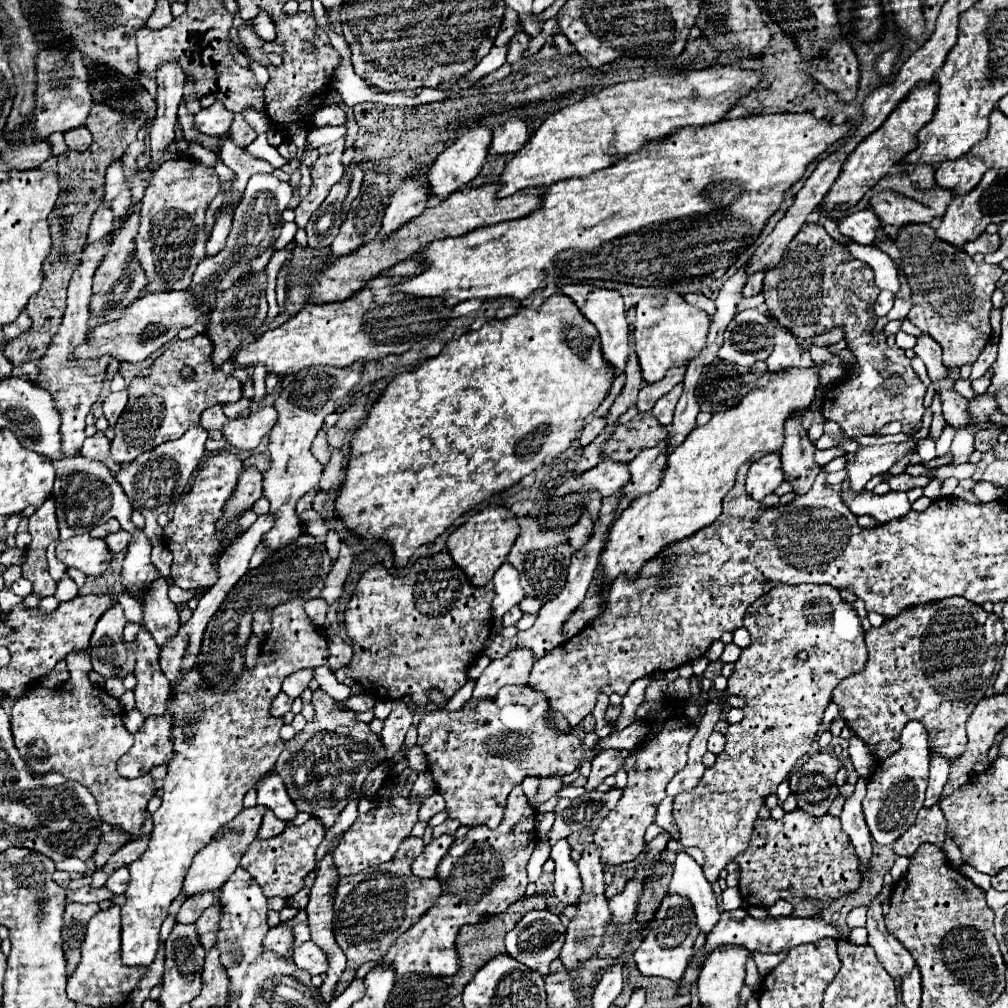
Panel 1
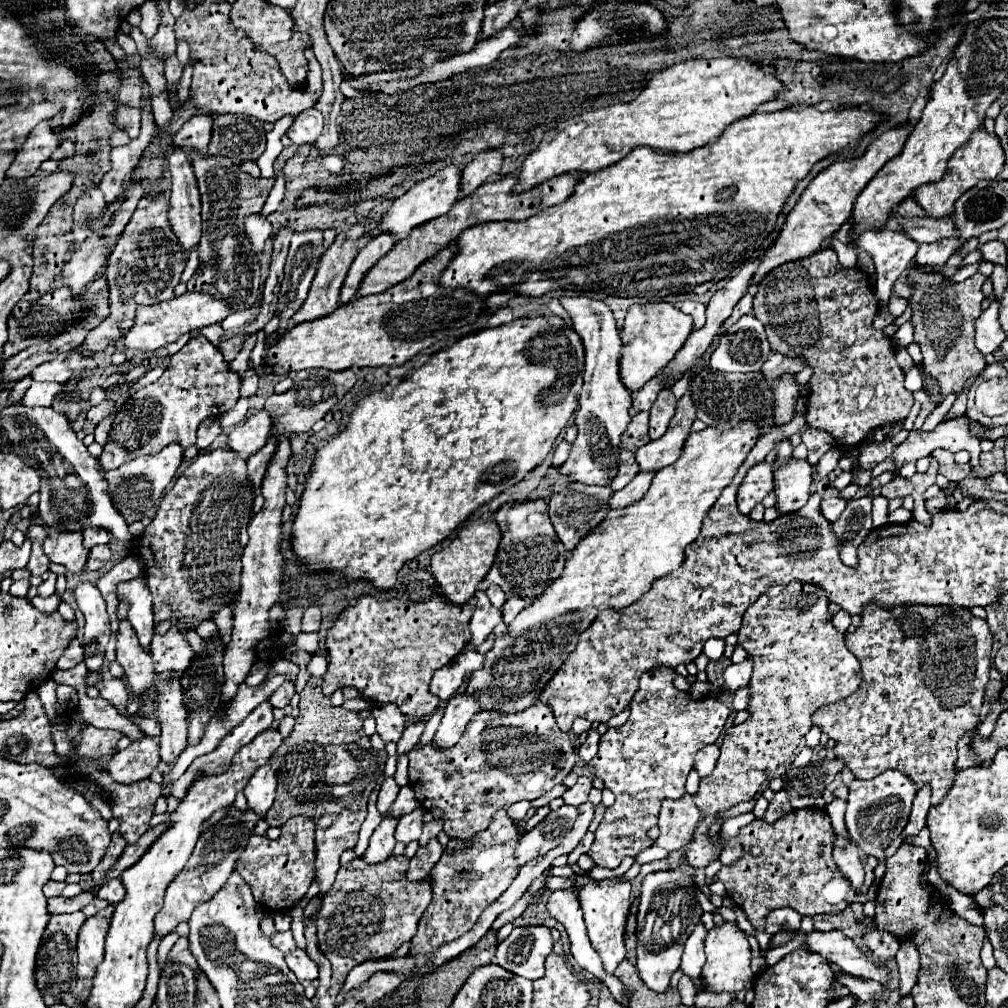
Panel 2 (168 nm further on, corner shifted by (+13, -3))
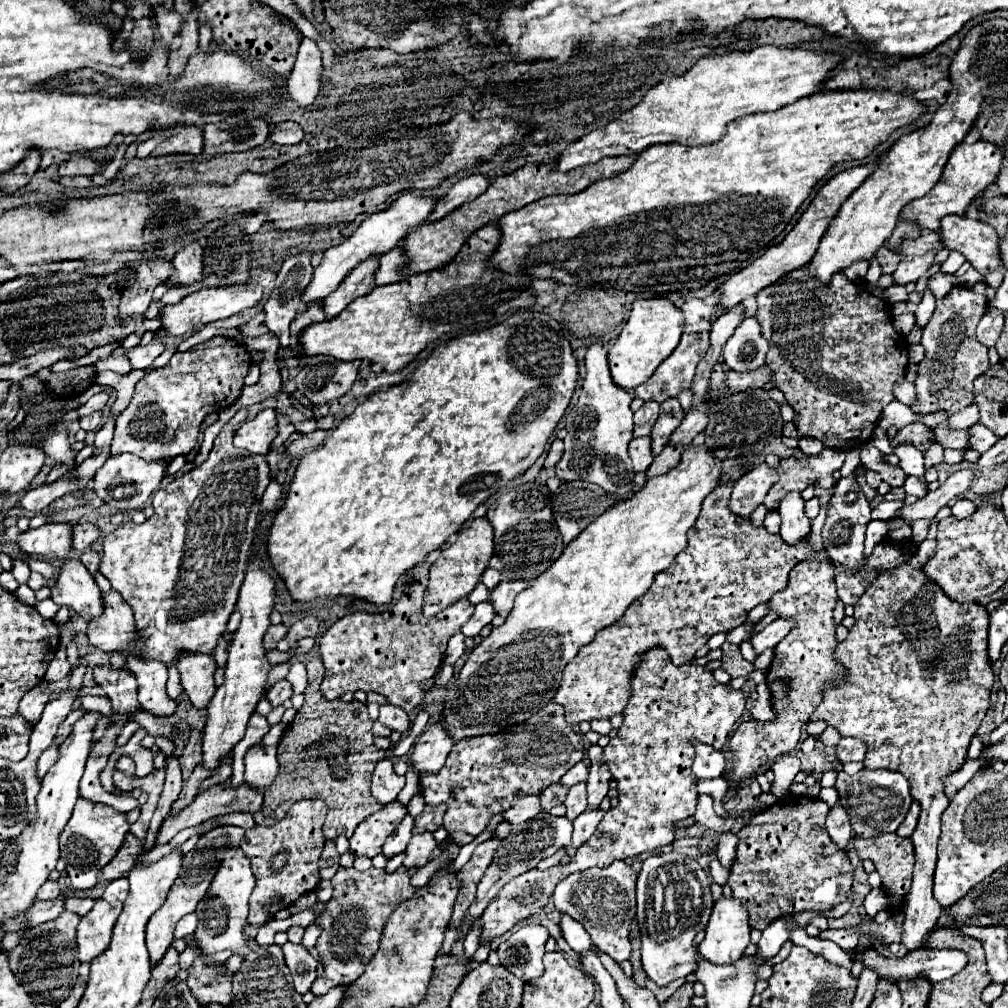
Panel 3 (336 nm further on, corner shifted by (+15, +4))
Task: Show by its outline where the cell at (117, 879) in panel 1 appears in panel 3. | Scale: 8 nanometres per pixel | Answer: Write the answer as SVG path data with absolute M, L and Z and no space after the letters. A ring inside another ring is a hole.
M117 878L117 880L113 880L113 882L107 884L103 898L107 902L113 902L113 900L123 902L127 898L127 894L129 894L129 882L127 882L127 878Z

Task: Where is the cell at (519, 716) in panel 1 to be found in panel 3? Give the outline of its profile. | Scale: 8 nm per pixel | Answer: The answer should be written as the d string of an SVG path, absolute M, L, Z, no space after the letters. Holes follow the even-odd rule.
M551 702L531 720L519 724L517 730L511 726L497 736L477 736L457 742L439 774L421 776L421 794L431 806L449 804L451 820L443 820L449 834L467 832L479 836L495 814L505 812L523 796L539 796L547 786L559 782L583 756L583 738L571 724L565 724L563 708Z

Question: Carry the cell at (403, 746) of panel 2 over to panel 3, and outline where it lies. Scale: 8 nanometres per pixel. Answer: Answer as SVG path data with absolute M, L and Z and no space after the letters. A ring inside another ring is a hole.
M311 658L307 664L309 686L305 690L305 704L297 710L295 720L285 728L285 734L277 746L279 772L277 780L263 792L261 812L253 814L255 824L271 826L277 824L291 804L305 798L325 800L329 814L323 826L325 838L337 838L339 834L353 836L357 824L383 808L371 796L371 776L379 760L385 758L385 752L375 748L371 734L371 718L367 706L361 702L343 702L343 700L325 700L319 692L323 678L323 664L319 658Z

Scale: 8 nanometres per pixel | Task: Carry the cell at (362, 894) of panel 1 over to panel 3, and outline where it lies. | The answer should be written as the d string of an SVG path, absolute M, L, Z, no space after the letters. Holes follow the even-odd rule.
M401 866L395 874L387 874L385 870L377 868L369 868L365 872L355 868L339 868L331 882L335 886L333 898L329 900L325 912L317 918L323 934L319 936L315 948L325 970L313 982L311 992L315 996L323 996L333 986L351 984L361 976L361 972L365 972L365 966L379 948L383 922L417 890L409 884L409 872L405 866Z

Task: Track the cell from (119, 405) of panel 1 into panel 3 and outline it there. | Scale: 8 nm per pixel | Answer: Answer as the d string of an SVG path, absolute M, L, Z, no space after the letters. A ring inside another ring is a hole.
M93 412L89 416L83 416L79 422L85 432L95 432L101 426L101 412Z

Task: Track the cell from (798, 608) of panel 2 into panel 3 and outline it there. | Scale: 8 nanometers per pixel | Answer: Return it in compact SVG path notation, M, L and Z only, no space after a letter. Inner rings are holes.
M821 508L819 516L811 522L809 542L817 556L813 560L805 560L791 570L789 584L785 590L777 592L769 600L769 610L777 612L781 618L793 618L797 626L775 646L775 660L767 670L767 684L773 694L773 710L777 714L775 722L743 722L737 732L729 740L729 748L733 754L733 770L725 774L731 784L739 784L743 780L753 778L753 774L765 764L773 764L777 758L791 754L797 748L803 726L809 722L809 716L821 702L821 692L827 682L839 682L845 676L841 664L835 662L835 622L833 608L837 602L835 590L835 566L829 562L823 550L821 528L825 522L825 510ZM779 668L785 668L785 676L781 676Z

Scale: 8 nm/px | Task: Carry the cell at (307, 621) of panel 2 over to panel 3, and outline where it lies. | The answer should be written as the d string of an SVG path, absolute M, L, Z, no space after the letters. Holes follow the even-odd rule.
M307 616L307 618L303 618L303 620L297 620L291 628L289 628L289 632L287 632L287 636L277 644L277 650L281 650L281 652L287 652L295 642L299 642L301 638L307 638L307 636L317 636L317 632L319 632L319 622L317 622L317 618L315 616Z

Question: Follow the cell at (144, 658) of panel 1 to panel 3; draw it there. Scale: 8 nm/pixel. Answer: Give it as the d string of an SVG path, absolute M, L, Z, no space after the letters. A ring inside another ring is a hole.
M103 592L103 614L87 624L87 638L91 646L101 648L103 652L121 652L125 648L133 648L133 610L119 592Z

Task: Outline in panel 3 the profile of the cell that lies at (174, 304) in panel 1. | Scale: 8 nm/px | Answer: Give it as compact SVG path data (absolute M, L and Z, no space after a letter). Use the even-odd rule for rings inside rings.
M235 284L235 286L229 286L229 288L201 288L201 290L185 296L179 304L165 306L161 310L159 320L165 326L165 334L185 336L185 334L191 334L191 332L199 330L203 324L223 320L223 318L239 314L247 308L253 308L261 302L261 298L263 298L263 288L257 286L257 284Z

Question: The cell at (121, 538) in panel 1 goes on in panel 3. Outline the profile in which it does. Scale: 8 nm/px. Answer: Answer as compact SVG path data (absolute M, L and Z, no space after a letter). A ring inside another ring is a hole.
M87 548L83 554L81 554L81 562L87 566L87 570L89 570L89 574L97 574L97 570L99 570L99 552L97 550L93 550L93 548Z

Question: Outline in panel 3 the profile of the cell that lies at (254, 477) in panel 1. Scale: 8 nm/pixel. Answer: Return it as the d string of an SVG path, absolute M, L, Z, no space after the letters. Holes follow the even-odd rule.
M279 414L277 416L277 420L279 420L279 434L277 434L277 438L275 438L275 442L273 442L273 446L271 446L271 450L275 450L275 448L279 448L293 432L295 432L295 428L293 428L293 424L291 424L291 420L289 420L289 416L285 416L285 414Z

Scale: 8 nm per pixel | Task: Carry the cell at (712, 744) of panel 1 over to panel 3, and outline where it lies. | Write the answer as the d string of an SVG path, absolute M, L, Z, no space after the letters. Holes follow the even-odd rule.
M699 744L693 762L693 772L697 778L719 778L725 772L725 756L707 744Z

